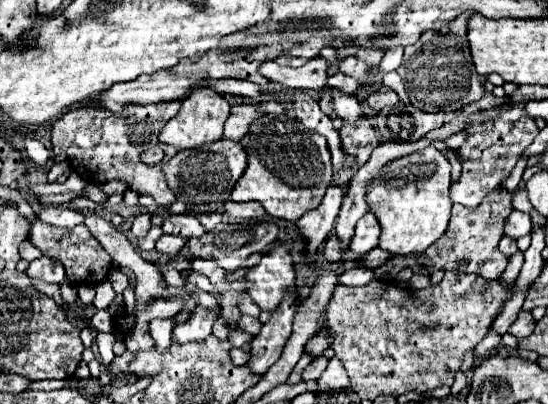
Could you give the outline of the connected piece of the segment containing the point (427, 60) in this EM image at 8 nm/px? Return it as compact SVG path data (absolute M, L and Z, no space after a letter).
M450 21L438 31L424 31L420 39L404 49L402 65L396 69L404 81L410 103L422 111L460 111L470 103L476 103L484 95L486 77L474 71L474 63L466 43L464 21Z

